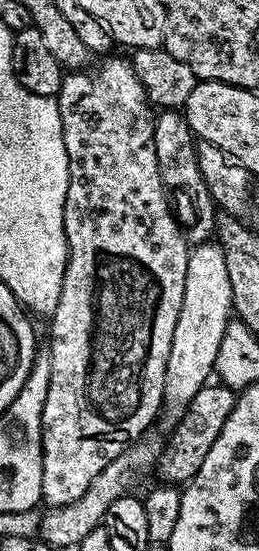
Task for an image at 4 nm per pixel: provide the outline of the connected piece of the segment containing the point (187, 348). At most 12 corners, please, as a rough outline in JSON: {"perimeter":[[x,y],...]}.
{"perimeter":[[196,246],[159,423],[172,430],[214,376],[233,313],[225,251]]}

